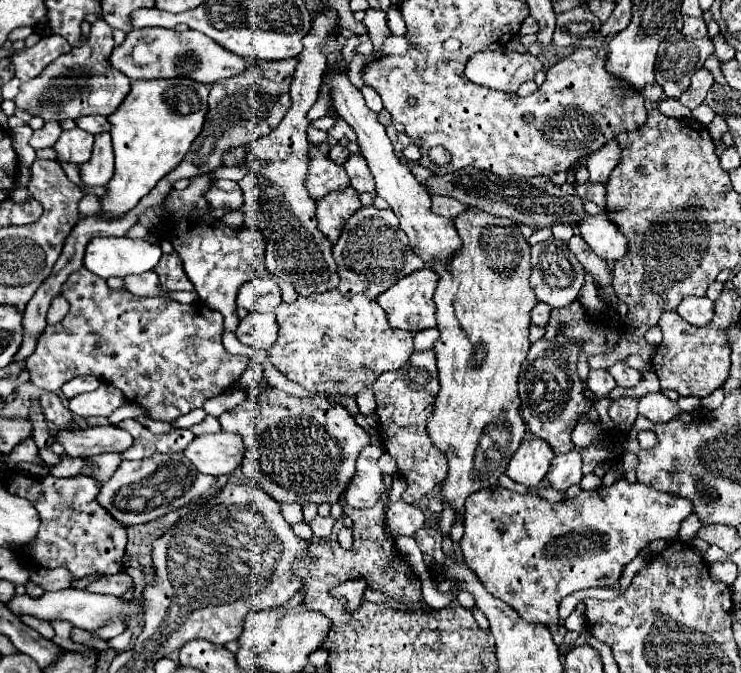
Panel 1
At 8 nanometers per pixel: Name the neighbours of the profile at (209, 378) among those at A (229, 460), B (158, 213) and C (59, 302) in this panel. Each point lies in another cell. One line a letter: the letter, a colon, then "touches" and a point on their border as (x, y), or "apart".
A: apart
B: touches (214, 310)
C: touches (65, 314)

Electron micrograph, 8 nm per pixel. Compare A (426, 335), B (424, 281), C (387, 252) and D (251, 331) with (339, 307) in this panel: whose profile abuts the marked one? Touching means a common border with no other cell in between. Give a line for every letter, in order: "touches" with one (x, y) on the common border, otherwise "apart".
A: touches (413, 343)
B: touches (389, 320)
C: touches (355, 294)
D: touches (278, 330)

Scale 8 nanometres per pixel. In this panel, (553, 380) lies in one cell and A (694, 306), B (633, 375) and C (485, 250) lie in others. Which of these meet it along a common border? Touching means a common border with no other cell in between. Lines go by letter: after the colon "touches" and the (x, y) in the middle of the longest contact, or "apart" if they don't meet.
A: apart
B: apart
C: touches (517, 389)

